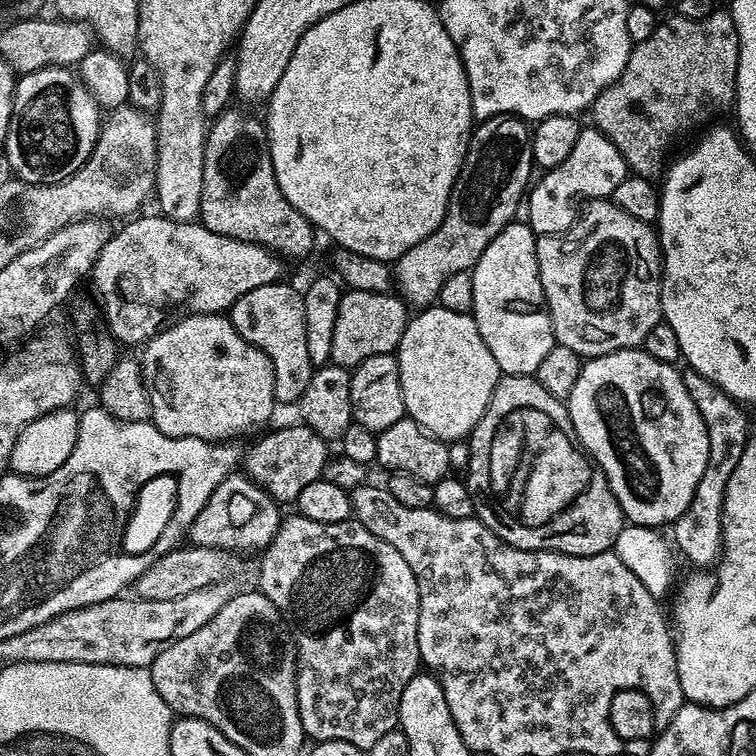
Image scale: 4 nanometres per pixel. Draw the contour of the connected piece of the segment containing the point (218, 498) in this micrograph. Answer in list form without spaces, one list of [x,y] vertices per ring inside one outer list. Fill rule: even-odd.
[[[233,474],[226,477],[210,494],[206,506],[202,506],[202,514],[194,518],[188,528],[187,539],[195,546],[207,548],[257,548],[263,550],[268,547],[268,541],[276,537],[282,519],[281,505],[266,489],[260,487],[247,474]]]

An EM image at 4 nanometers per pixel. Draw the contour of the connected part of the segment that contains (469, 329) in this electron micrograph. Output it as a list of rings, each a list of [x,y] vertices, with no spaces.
[[[428,306],[420,312],[411,317],[406,326],[406,330],[402,334],[400,339],[400,346],[395,353],[396,361],[398,362],[398,374],[400,375],[400,381],[402,382],[402,398],[404,399],[405,413],[416,424],[421,424],[425,432],[430,433],[432,436],[437,436],[438,439],[445,442],[453,442],[452,440],[463,441],[465,437],[472,433],[476,429],[476,423],[482,418],[482,414],[486,410],[486,406],[490,402],[492,392],[496,389],[496,384],[499,382],[502,375],[498,362],[494,362],[494,354],[490,354],[490,350],[486,346],[486,342],[482,338],[482,334],[478,330],[476,325],[476,319],[469,313],[455,313],[453,310],[444,309],[439,306]]]

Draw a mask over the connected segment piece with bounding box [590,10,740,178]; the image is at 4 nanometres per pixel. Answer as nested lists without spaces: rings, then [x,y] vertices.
[[[713,10],[708,17],[697,20],[677,14],[671,16],[669,20],[661,19],[657,23],[654,34],[650,34],[646,42],[633,47],[622,74],[609,88],[602,90],[602,94],[598,94],[590,109],[591,123],[606,138],[610,138],[614,146],[618,146],[618,154],[622,154],[629,169],[645,178],[653,175],[651,172],[656,164],[656,155],[663,150],[664,140],[675,134],[676,128],[715,104],[733,103],[736,72],[740,68],[740,29],[734,26],[731,11]]]

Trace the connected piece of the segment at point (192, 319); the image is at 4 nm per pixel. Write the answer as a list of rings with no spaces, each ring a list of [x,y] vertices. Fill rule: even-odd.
[[[227,315],[188,316],[149,340],[143,345],[142,352],[145,388],[152,407],[150,420],[162,434],[179,440],[228,442],[239,432],[266,423],[272,411],[278,408],[270,362],[260,350],[242,339]]]

